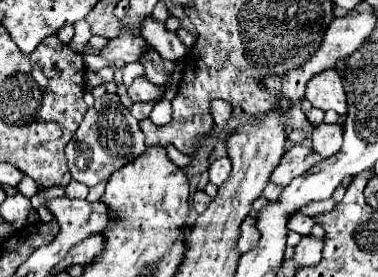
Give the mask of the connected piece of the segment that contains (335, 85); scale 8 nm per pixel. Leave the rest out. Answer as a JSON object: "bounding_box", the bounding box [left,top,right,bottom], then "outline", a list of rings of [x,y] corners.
{"bounding_box":[305,69,347,115],"outline":[[[325,69],[313,75],[307,83],[305,97],[313,107],[319,107],[323,111],[335,109],[339,115],[347,113],[347,95],[343,89],[343,81],[335,69]]]}

